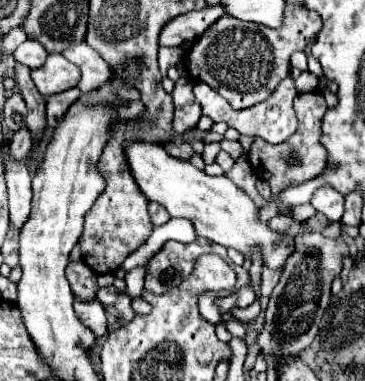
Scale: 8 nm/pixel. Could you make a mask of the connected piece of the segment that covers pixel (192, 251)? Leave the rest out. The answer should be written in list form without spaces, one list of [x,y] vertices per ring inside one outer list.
[[[197,238],[197,240],[191,242],[191,244],[183,244],[183,242],[177,242],[177,240],[165,242],[163,248],[149,260],[147,274],[145,274],[145,290],[147,290],[147,292],[153,292],[153,294],[165,294],[169,288],[175,288],[177,284],[181,284],[181,282],[193,272],[193,266],[195,266],[197,258],[199,258],[203,252],[215,252],[215,254],[219,254],[225,262],[229,262],[229,266],[231,266],[231,268],[235,270],[235,274],[237,274],[237,286],[235,286],[235,290],[239,290],[239,288],[243,288],[243,286],[251,286],[251,276],[249,276],[249,272],[247,272],[243,266],[235,266],[235,264],[227,258],[227,254],[225,254],[227,250],[225,250],[225,248],[221,248],[221,246],[213,244],[213,242],[209,242],[207,238]]]

